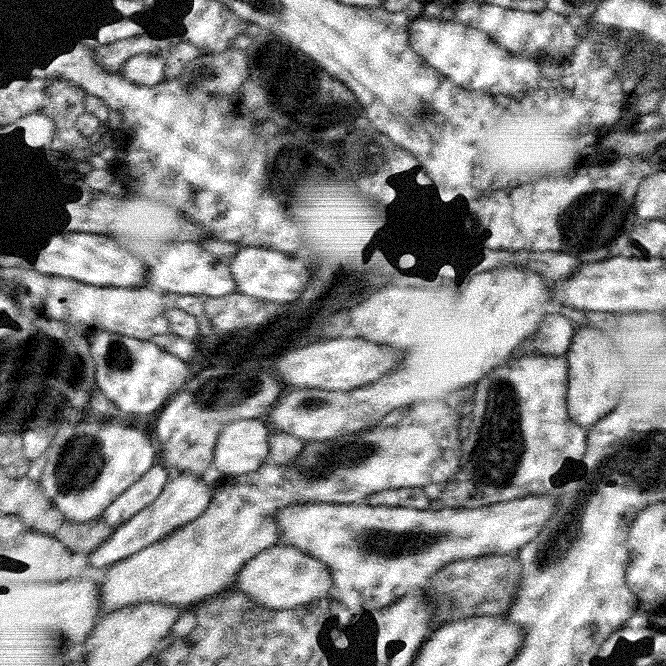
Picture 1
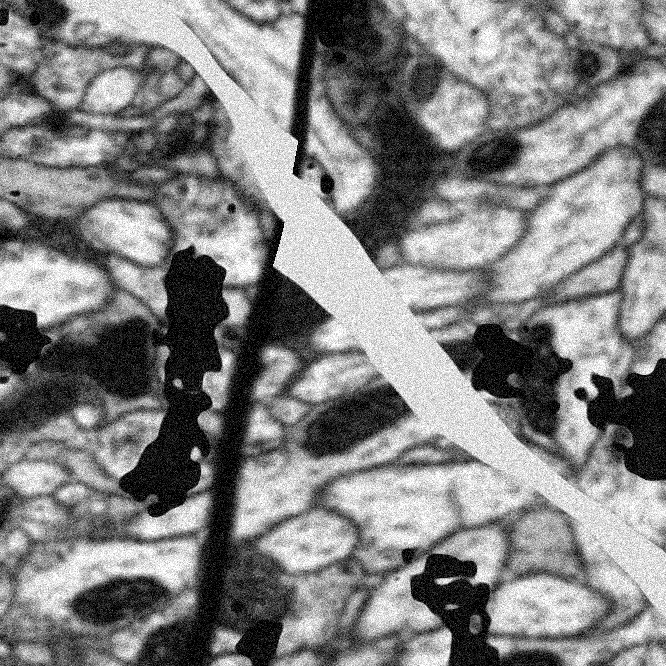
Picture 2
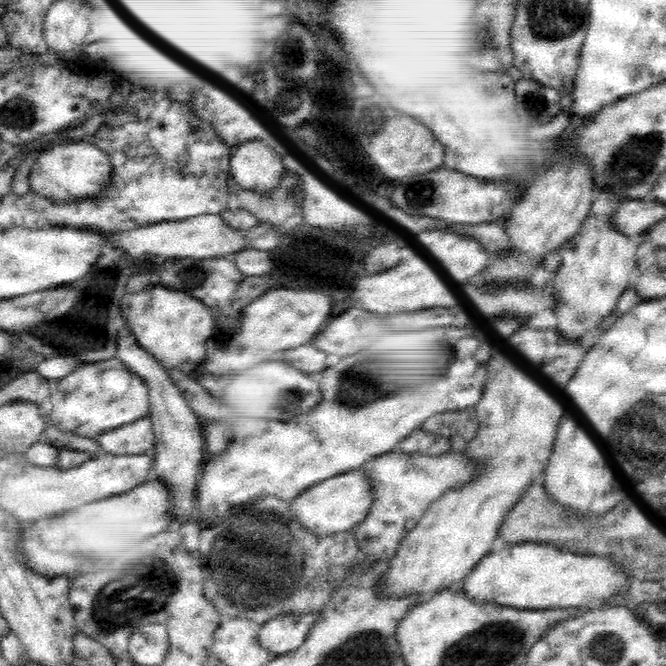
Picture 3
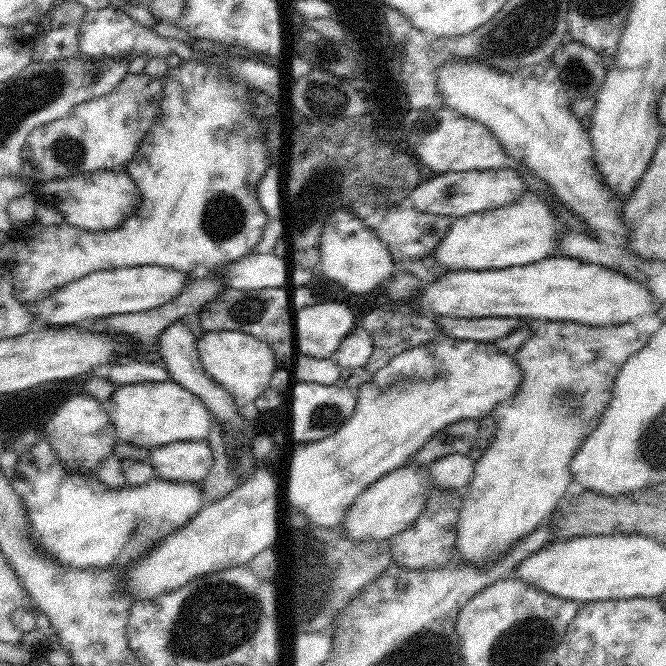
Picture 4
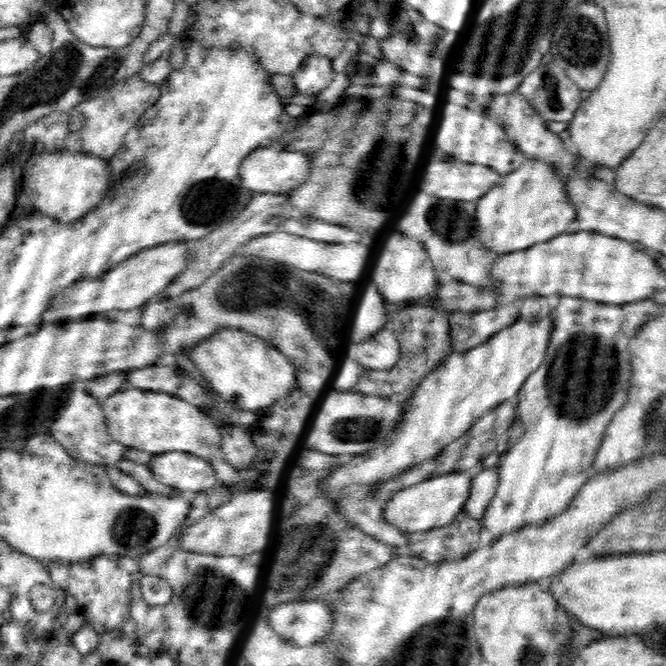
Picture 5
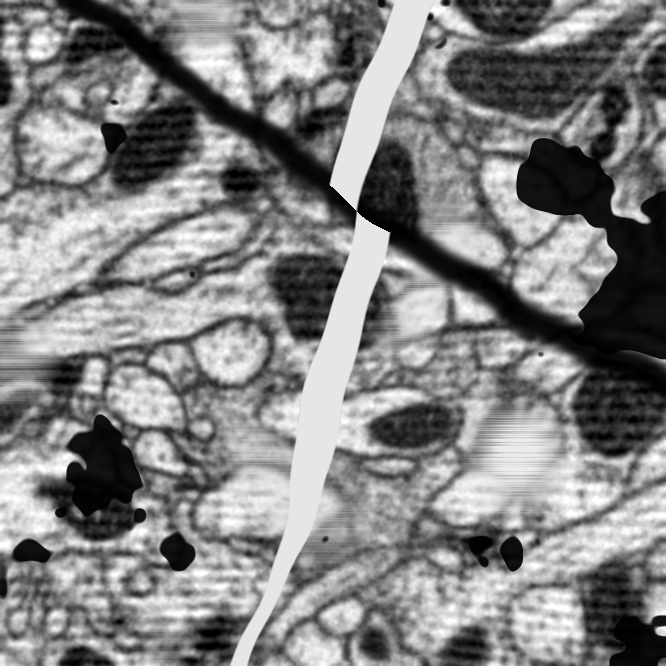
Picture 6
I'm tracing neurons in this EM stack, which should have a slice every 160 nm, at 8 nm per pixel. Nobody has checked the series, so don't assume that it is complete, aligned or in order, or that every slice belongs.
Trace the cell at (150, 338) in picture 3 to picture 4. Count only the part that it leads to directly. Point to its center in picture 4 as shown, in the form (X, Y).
(240, 362)

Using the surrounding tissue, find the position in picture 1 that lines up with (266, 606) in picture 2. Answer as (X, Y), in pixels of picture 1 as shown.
(266, 633)

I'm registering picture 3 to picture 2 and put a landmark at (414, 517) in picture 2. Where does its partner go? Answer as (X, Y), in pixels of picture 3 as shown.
(404, 497)

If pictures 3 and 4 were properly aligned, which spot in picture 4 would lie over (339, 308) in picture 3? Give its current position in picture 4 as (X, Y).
(350, 328)

